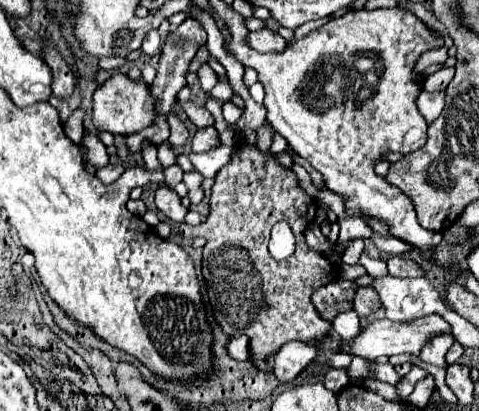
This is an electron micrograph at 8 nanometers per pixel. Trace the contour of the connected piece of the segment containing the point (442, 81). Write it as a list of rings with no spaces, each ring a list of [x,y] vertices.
[[[454,67],[442,68],[425,79],[424,90],[428,92],[443,91],[452,81],[452,77],[454,77]]]

